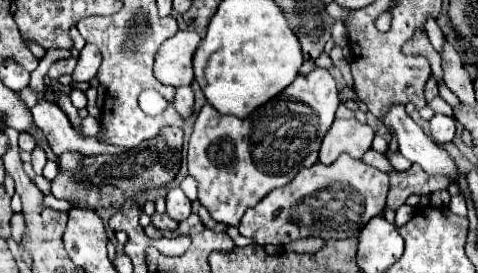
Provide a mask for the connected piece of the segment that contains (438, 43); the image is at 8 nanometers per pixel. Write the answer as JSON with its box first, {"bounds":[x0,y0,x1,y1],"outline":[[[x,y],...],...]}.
{"bounds":[425,18,445,53],"outline":[[[428,18],[425,24],[425,31],[435,50],[441,53],[443,50],[445,37],[433,18]]]}

